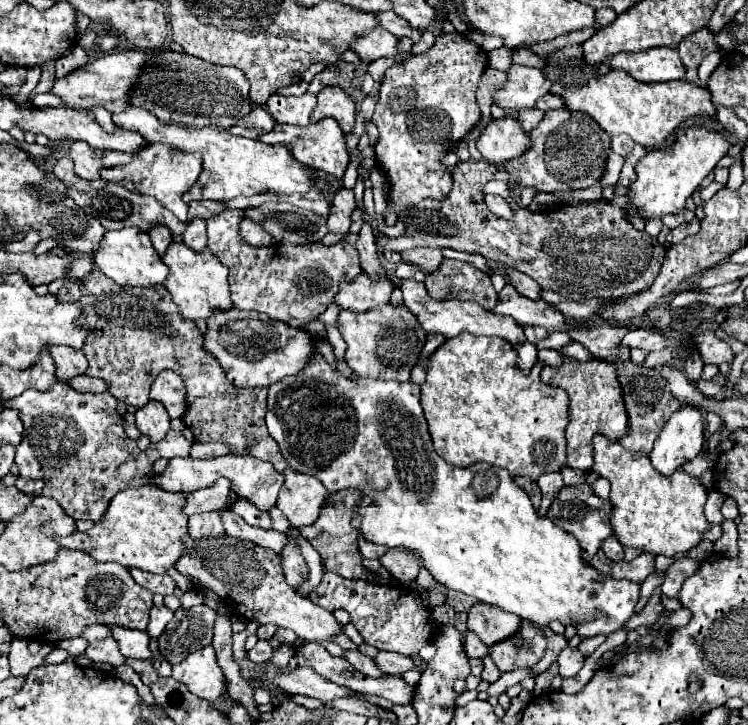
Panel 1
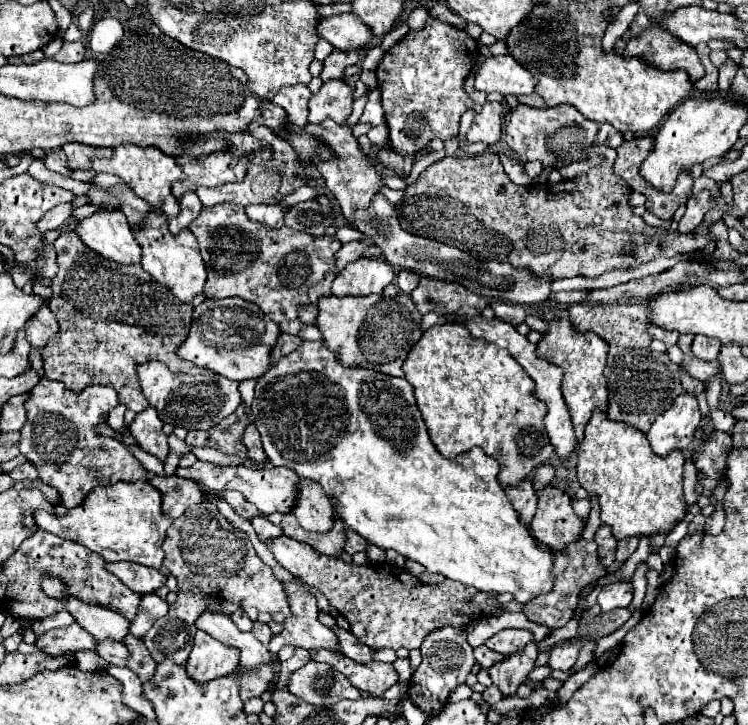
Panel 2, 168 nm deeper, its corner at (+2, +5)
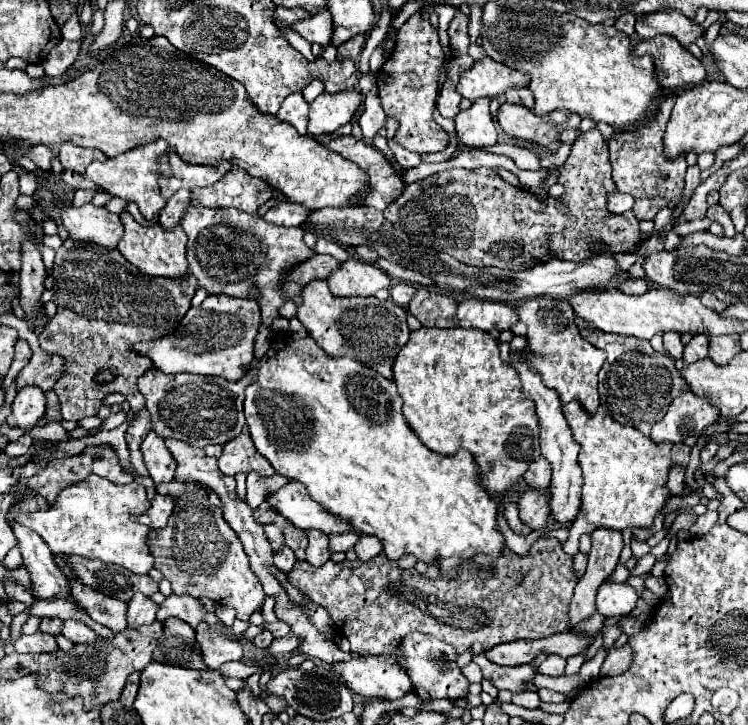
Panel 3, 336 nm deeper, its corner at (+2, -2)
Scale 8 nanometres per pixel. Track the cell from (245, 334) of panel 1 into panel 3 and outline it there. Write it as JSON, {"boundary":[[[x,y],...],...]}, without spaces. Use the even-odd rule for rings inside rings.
{"boundary":[[[207,296],[201,306],[191,306],[187,310],[173,334],[151,342],[137,342],[133,350],[137,350],[141,356],[147,356],[163,374],[189,372],[203,376],[221,376],[235,382],[245,376],[253,358],[259,320],[259,304],[255,300]]]}

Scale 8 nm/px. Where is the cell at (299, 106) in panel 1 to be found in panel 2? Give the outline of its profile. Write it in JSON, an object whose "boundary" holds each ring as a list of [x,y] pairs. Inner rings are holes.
{"boundary":[[[307,85],[281,87],[281,91],[273,97],[273,105],[279,105],[287,113],[287,121],[293,125],[305,125],[307,121],[307,103],[311,99],[311,91]]]}

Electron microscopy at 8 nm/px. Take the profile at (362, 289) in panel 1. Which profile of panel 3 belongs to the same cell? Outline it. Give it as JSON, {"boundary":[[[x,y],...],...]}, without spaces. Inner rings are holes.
{"boundary":[[[351,256],[329,274],[327,284],[335,296],[373,296],[381,288],[391,288],[391,278],[369,262]]]}

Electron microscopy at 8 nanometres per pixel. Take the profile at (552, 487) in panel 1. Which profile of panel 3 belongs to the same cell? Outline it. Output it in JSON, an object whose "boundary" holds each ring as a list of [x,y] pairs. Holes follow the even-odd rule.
{"boundary":[[[539,456],[535,462],[531,462],[531,466],[529,466],[529,470],[525,472],[523,478],[531,488],[547,490],[549,488],[549,478],[551,478],[549,462],[543,456]]]}

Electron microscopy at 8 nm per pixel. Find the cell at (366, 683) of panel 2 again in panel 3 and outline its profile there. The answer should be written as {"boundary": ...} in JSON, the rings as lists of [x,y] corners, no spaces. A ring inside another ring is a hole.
{"boundary":[[[361,656],[331,666],[343,676],[347,688],[363,698],[403,698],[413,690],[405,668],[391,656]]]}

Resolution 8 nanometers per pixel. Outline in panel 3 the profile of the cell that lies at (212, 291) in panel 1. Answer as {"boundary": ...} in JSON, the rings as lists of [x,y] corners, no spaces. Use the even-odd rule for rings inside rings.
{"boundary":[[[121,212],[119,214],[121,224],[123,224],[123,236],[117,244],[117,250],[133,264],[137,266],[141,272],[149,274],[149,276],[185,276],[187,274],[187,258],[185,258],[185,232],[181,228],[181,224],[177,224],[171,230],[165,230],[161,224],[153,224],[153,226],[141,226],[139,222],[135,222],[135,218],[129,212]]]}

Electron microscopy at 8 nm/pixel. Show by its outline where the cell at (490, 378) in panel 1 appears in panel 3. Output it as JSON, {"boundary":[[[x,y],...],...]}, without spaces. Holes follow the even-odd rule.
{"boundary":[[[419,328],[419,330],[413,330],[411,336],[409,336],[409,342],[399,350],[399,354],[395,356],[395,362],[393,362],[393,378],[395,378],[395,386],[397,386],[397,392],[399,396],[403,398],[403,416],[409,424],[409,428],[419,436],[419,440],[433,452],[437,454],[453,454],[455,450],[459,448],[465,448],[473,454],[473,460],[477,462],[479,470],[479,484],[487,490],[487,492],[507,492],[509,488],[513,488],[513,484],[525,474],[525,470],[529,468],[529,464],[533,462],[533,458],[539,458],[541,452],[539,452],[539,418],[535,414],[535,402],[531,398],[525,398],[525,396],[519,396],[519,388],[521,388],[521,380],[517,378],[517,370],[509,364],[505,364],[499,356],[499,346],[497,346],[497,340],[491,338],[487,332],[483,330],[477,330],[477,328],[469,328],[469,330],[463,330],[463,328],[449,328],[449,330],[441,330],[441,328]]]}

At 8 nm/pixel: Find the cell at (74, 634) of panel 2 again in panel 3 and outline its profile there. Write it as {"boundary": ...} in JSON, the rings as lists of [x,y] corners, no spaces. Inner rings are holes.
{"boundary":[[[35,632],[31,636],[21,634],[19,640],[13,642],[13,646],[15,646],[15,652],[33,652],[33,654],[57,650],[55,638],[51,634],[45,634],[45,632]]]}

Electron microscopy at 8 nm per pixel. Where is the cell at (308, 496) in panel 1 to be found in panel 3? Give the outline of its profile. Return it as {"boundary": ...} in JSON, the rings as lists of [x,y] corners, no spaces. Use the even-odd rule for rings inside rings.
{"boundary":[[[307,530],[307,538],[309,538],[309,546],[307,546],[307,562],[315,568],[323,566],[329,558],[331,552],[327,548],[327,534],[323,534],[321,530]]]}

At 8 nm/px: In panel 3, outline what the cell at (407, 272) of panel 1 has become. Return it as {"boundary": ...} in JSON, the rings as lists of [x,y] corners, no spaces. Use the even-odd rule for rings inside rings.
{"boundary":[[[397,282],[397,284],[391,288],[391,298],[393,298],[395,304],[399,304],[399,306],[405,308],[405,306],[411,302],[411,298],[413,298],[415,292],[417,292],[417,286],[407,284],[407,282]]]}

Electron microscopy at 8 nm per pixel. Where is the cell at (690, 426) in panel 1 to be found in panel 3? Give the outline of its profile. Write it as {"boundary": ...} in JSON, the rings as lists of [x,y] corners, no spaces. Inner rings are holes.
{"boundary":[[[685,392],[677,396],[663,420],[651,428],[653,442],[685,442],[689,436],[701,434],[701,430],[719,420],[719,410],[711,404],[709,398]]]}

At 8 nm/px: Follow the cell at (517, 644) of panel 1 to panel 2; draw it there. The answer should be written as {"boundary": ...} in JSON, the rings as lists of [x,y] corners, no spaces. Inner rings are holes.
{"boundary":[[[529,643],[525,649],[507,655],[503,661],[497,661],[489,669],[489,675],[493,683],[501,689],[503,697],[517,693],[517,687],[527,679],[529,671],[535,667],[537,653],[539,653],[537,643]]]}

